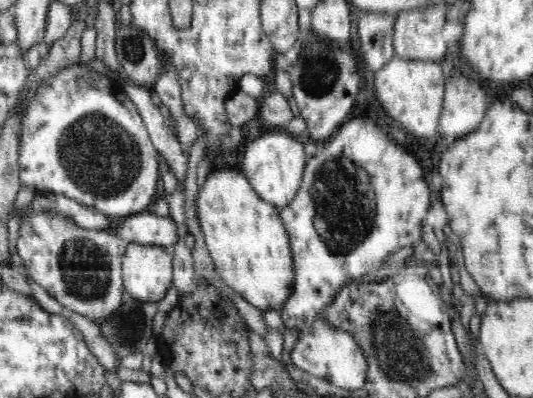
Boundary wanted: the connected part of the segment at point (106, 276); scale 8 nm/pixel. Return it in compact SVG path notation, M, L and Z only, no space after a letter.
M31 211L20 221L17 254L31 278L38 286L43 286L49 296L55 298L63 307L87 316L96 324L101 324L121 308L123 293L126 291L122 279L122 258L127 244L117 238L115 232L83 229L73 220L49 211Z

